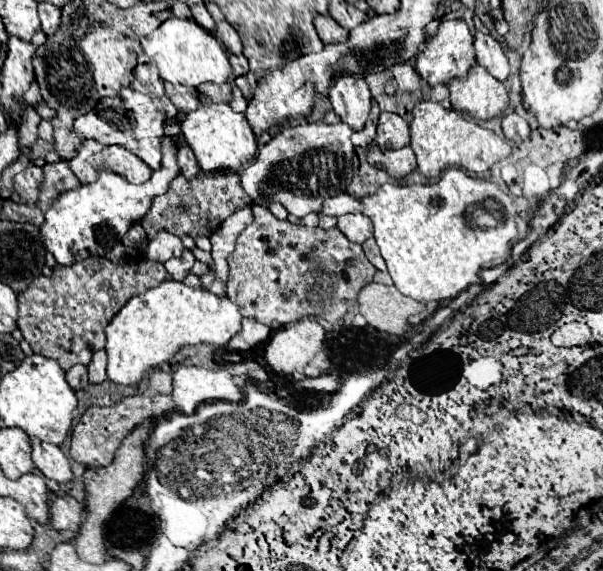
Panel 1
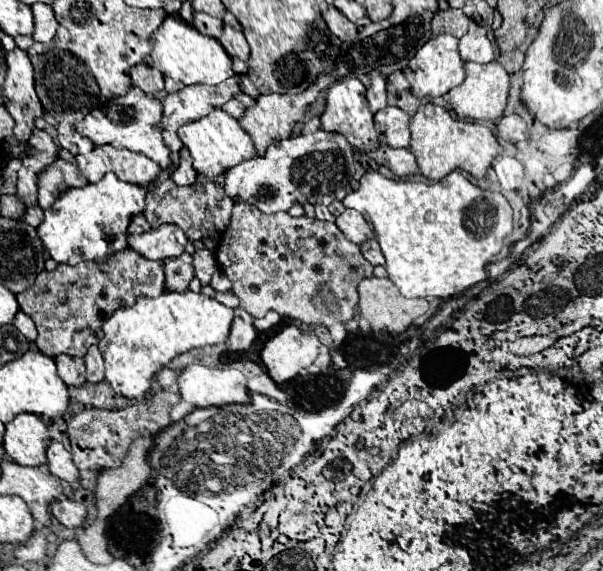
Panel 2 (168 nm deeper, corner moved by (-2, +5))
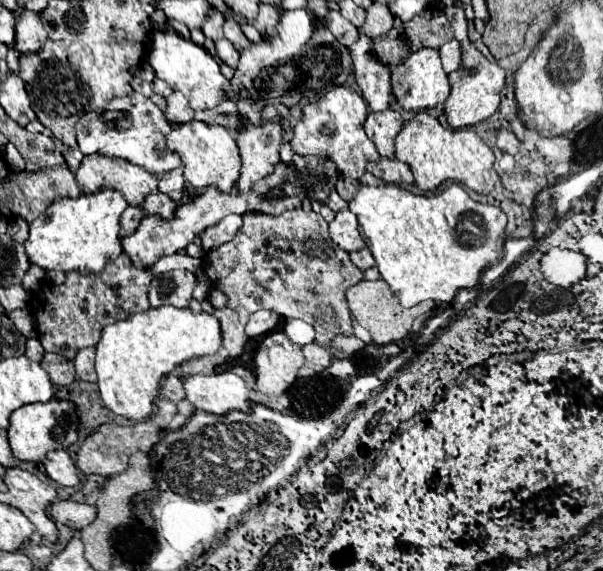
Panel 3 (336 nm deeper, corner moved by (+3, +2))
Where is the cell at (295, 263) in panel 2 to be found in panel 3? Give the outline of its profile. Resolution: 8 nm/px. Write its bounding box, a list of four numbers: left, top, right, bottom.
[202,208,364,344]

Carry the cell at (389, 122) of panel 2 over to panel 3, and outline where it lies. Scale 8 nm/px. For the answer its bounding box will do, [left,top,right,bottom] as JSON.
[364,110,402,158]

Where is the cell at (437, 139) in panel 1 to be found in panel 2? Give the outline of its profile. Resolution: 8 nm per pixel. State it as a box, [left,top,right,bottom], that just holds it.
[409,103,503,181]

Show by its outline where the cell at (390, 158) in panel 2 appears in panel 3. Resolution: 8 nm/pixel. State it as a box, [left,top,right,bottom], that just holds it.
[366,158,414,184]

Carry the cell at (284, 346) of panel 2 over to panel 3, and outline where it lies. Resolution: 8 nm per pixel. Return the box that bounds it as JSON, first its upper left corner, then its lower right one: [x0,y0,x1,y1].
[254,332,304,394]

